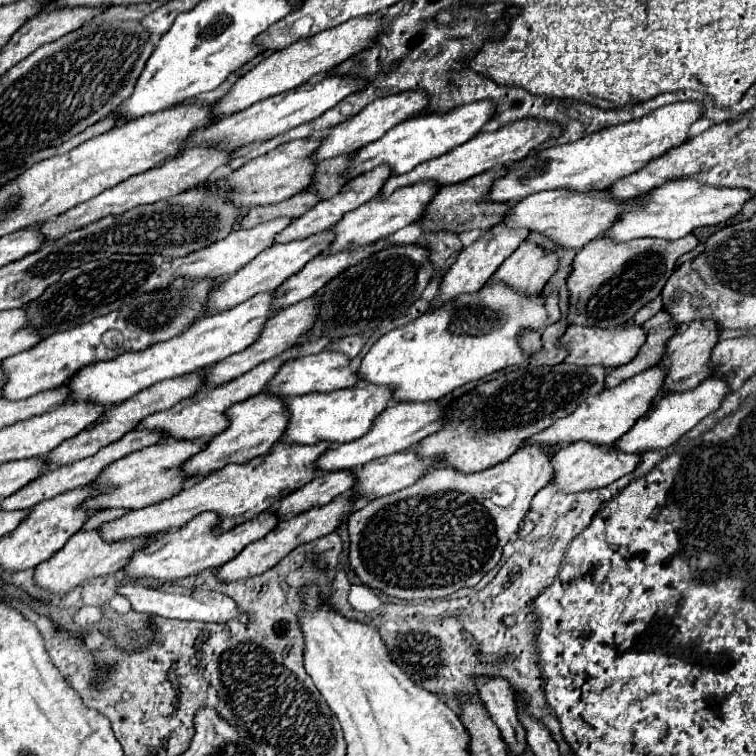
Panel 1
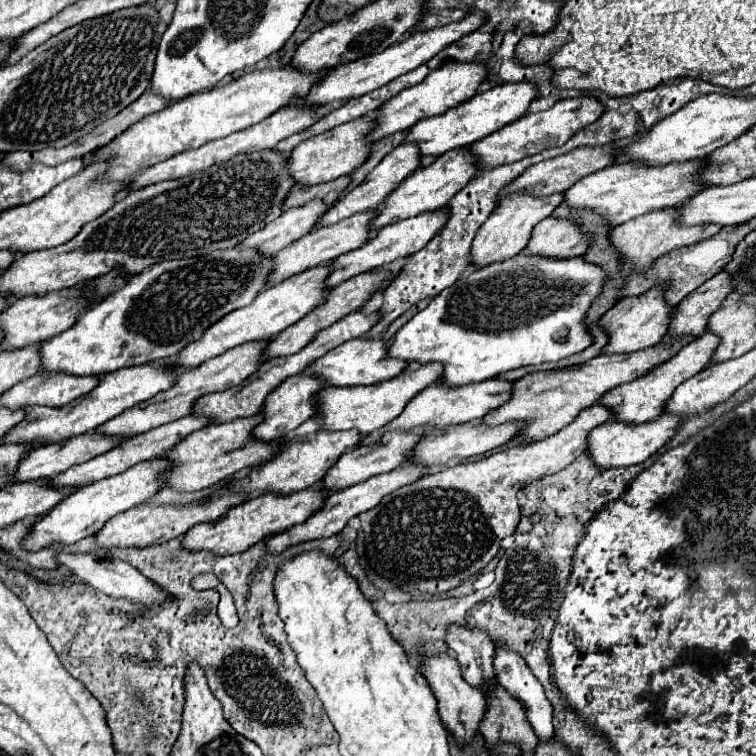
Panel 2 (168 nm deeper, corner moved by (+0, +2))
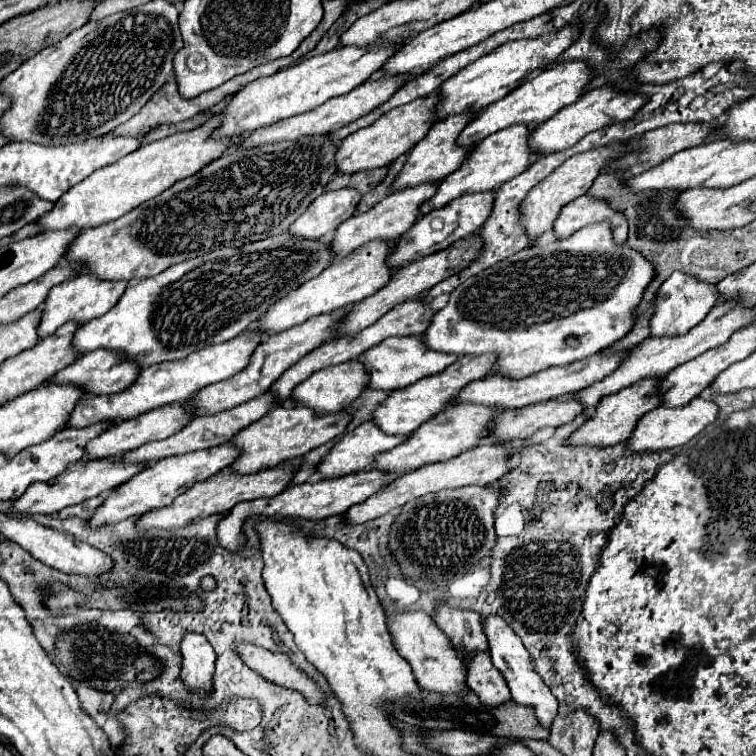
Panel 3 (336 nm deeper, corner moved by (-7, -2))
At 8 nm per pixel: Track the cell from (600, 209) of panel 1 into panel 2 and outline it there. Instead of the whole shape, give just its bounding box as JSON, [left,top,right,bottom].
[563,160,701,226]

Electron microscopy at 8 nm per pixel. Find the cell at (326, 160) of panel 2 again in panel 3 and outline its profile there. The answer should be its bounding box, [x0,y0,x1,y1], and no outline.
[336,92,440,174]

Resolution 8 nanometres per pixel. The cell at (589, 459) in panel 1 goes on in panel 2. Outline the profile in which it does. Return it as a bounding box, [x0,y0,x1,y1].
[587,416,681,470]

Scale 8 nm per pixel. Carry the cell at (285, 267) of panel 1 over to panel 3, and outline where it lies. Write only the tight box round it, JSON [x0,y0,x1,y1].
[330,182,436,256]

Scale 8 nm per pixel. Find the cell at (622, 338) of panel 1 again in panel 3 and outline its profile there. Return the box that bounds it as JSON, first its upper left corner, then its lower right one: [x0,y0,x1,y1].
[650,272,716,336]

